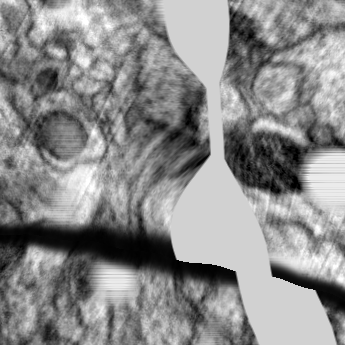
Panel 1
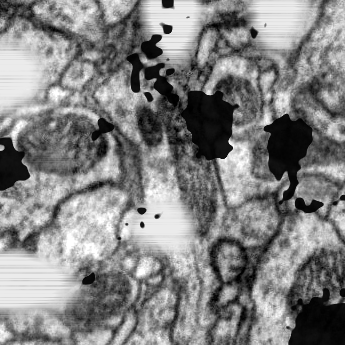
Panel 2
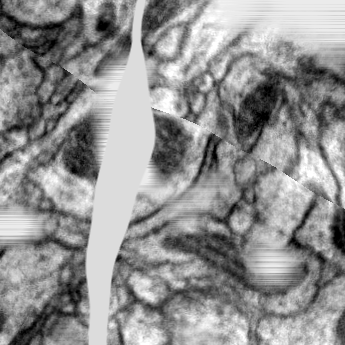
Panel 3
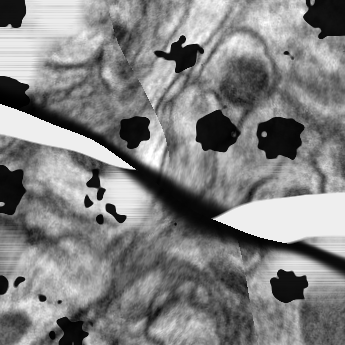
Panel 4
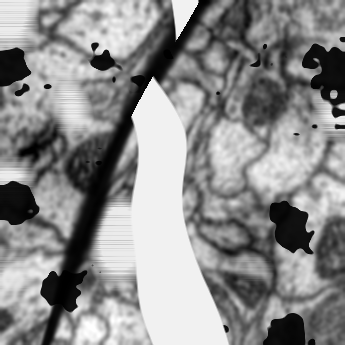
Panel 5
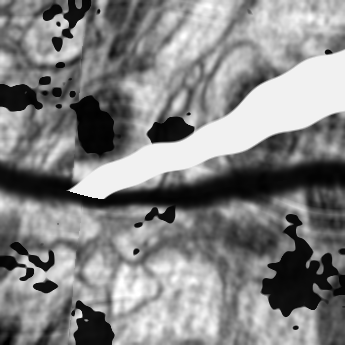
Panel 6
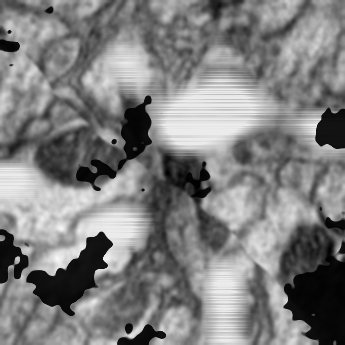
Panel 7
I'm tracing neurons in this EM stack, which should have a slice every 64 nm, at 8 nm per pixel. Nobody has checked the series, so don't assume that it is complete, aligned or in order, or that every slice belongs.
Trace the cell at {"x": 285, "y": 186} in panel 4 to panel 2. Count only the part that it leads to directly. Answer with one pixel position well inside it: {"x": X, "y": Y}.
{"x": 307, "y": 271}

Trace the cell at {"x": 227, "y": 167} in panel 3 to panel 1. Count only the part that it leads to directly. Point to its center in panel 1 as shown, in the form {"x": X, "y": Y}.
{"x": 80, "y": 194}

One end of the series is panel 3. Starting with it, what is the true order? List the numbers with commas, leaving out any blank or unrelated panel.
3, 6, 4, 5, 1, 7, 2

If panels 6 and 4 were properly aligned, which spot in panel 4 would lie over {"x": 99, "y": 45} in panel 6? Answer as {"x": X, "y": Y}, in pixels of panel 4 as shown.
{"x": 108, "y": 93}

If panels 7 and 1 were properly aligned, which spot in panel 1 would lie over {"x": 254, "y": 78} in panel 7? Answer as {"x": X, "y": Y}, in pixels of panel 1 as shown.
{"x": 32, "y": 126}

